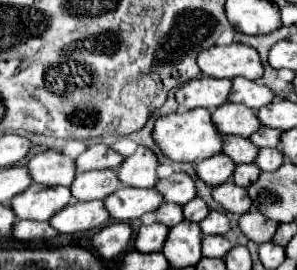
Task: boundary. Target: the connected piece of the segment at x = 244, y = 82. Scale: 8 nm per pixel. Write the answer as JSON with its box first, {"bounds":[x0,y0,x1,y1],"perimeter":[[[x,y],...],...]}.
{"bounds":[230,77,276,111],"perimeter":[[[244,77],[232,79],[232,93],[230,93],[232,103],[242,103],[258,111],[260,107],[268,105],[274,97],[276,97],[274,91],[266,87],[262,81],[250,81]]]}

